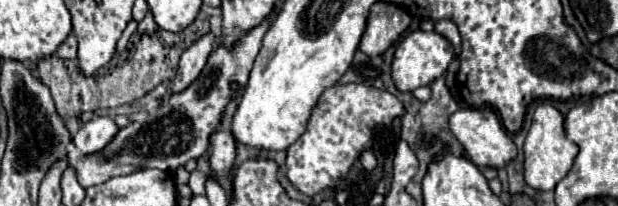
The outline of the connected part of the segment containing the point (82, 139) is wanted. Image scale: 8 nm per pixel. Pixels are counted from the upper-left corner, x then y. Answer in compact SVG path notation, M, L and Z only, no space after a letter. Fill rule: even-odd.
M95 116L91 122L81 124L79 132L73 136L73 142L79 152L93 154L93 152L99 152L117 134L117 130L119 128L113 122L113 118Z

